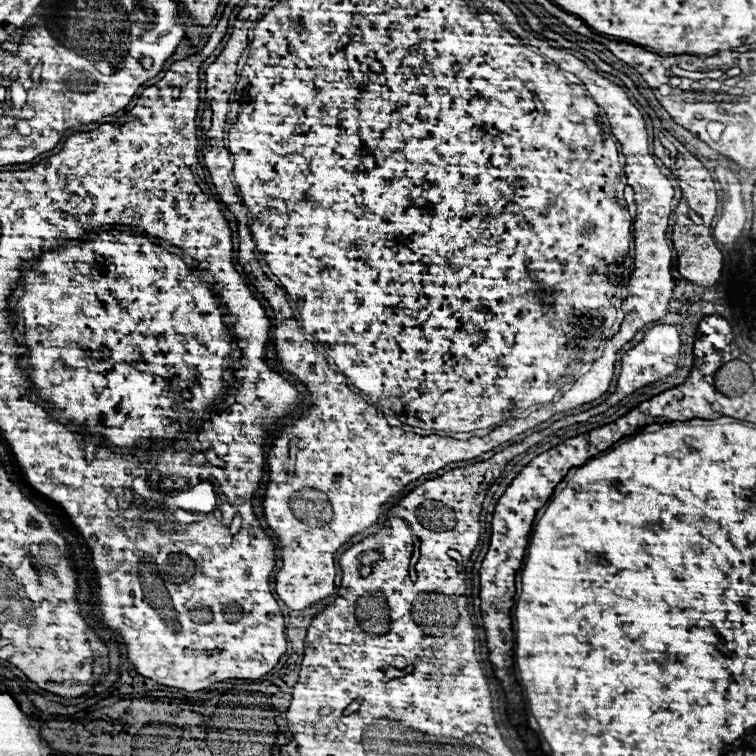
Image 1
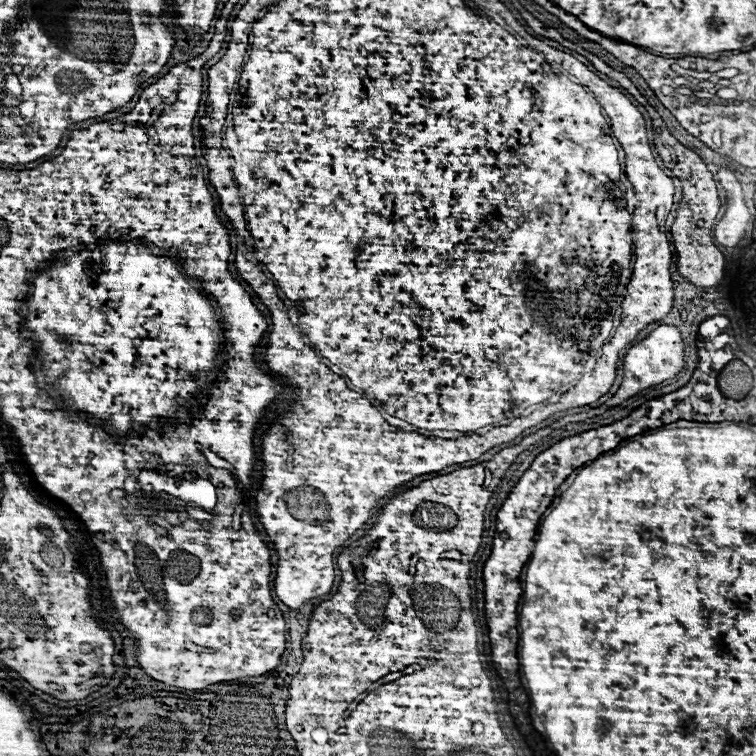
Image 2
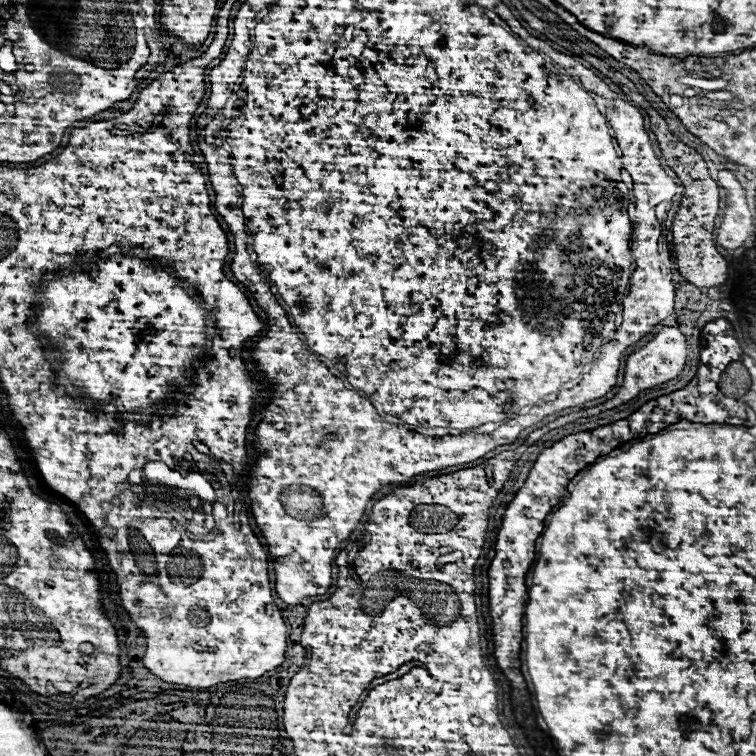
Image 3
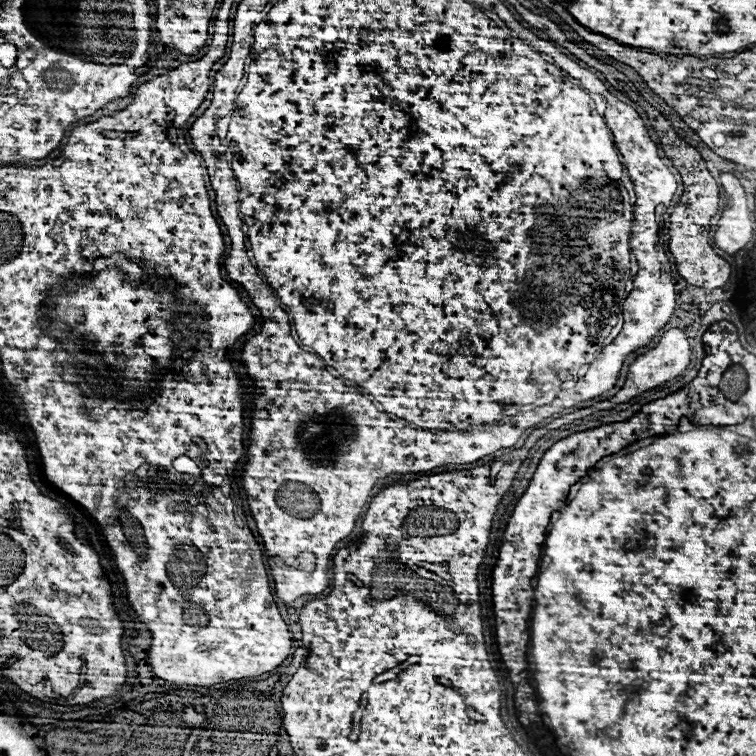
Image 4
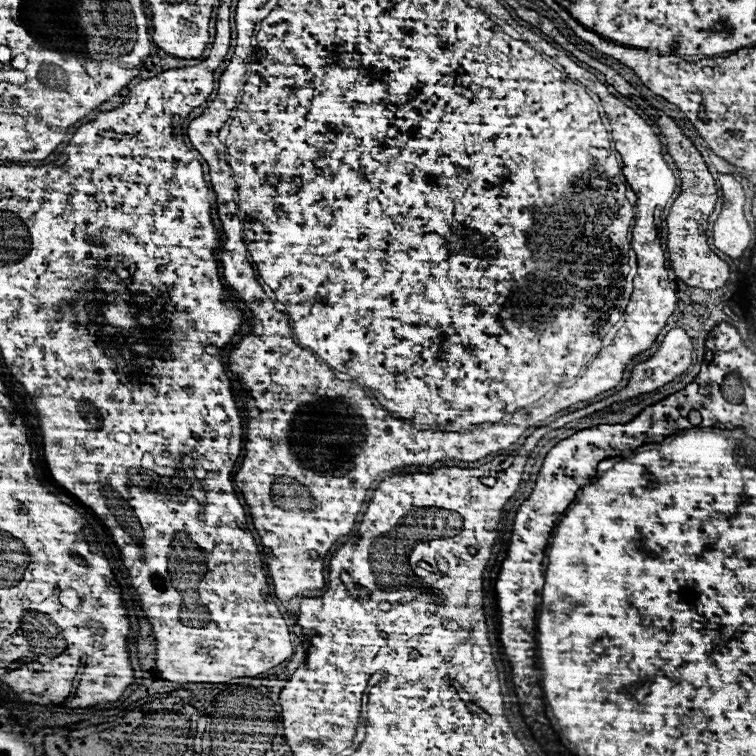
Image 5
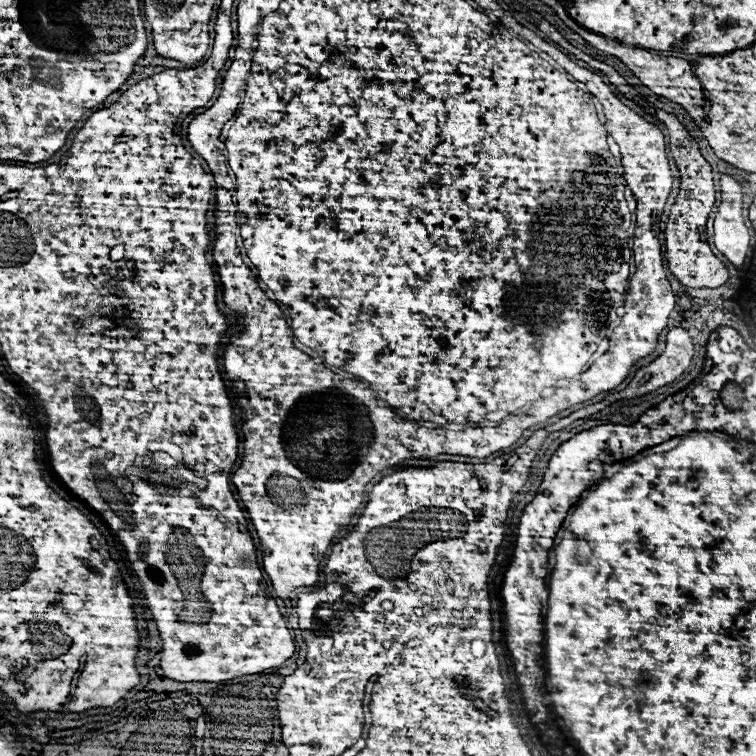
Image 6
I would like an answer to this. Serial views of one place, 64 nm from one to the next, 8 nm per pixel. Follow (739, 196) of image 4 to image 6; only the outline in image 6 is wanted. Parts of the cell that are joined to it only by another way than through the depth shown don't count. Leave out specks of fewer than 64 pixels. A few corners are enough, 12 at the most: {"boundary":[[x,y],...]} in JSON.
{"boundary":[[722,176],[714,244],[740,270],[750,244],[742,190]]}

